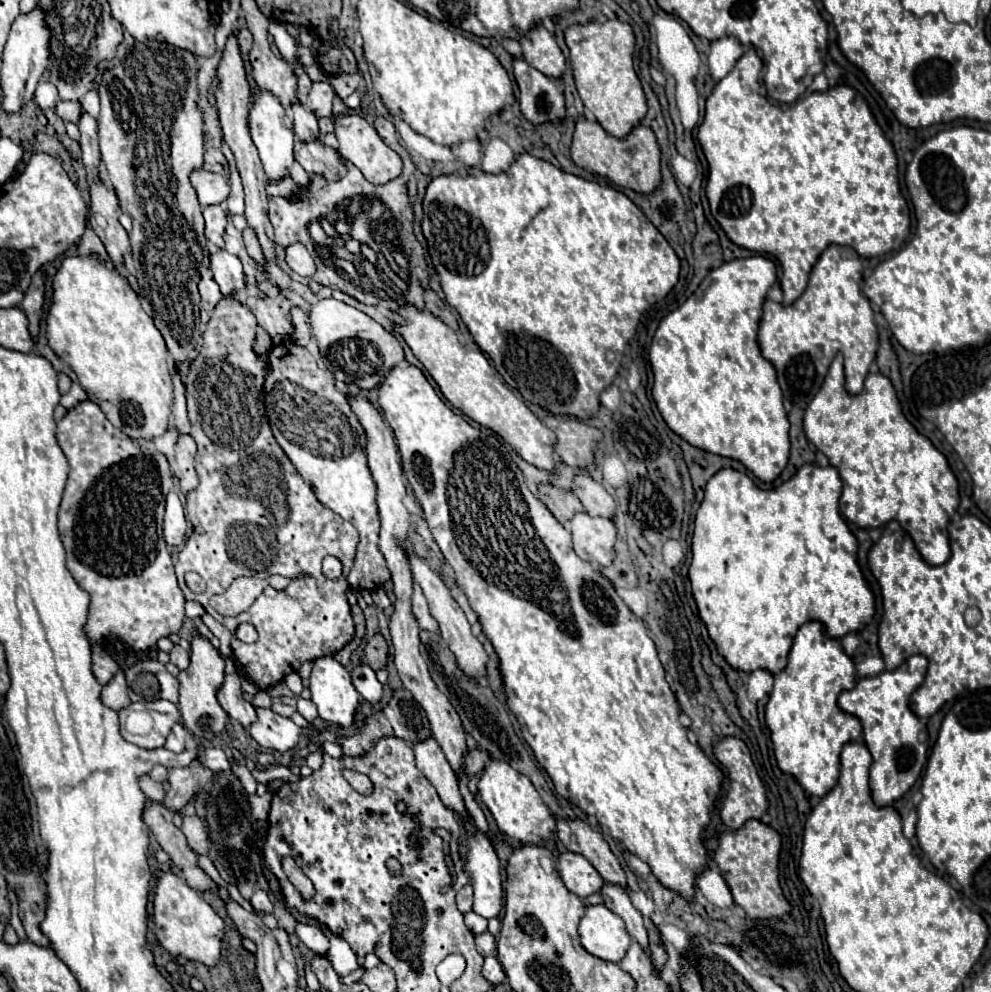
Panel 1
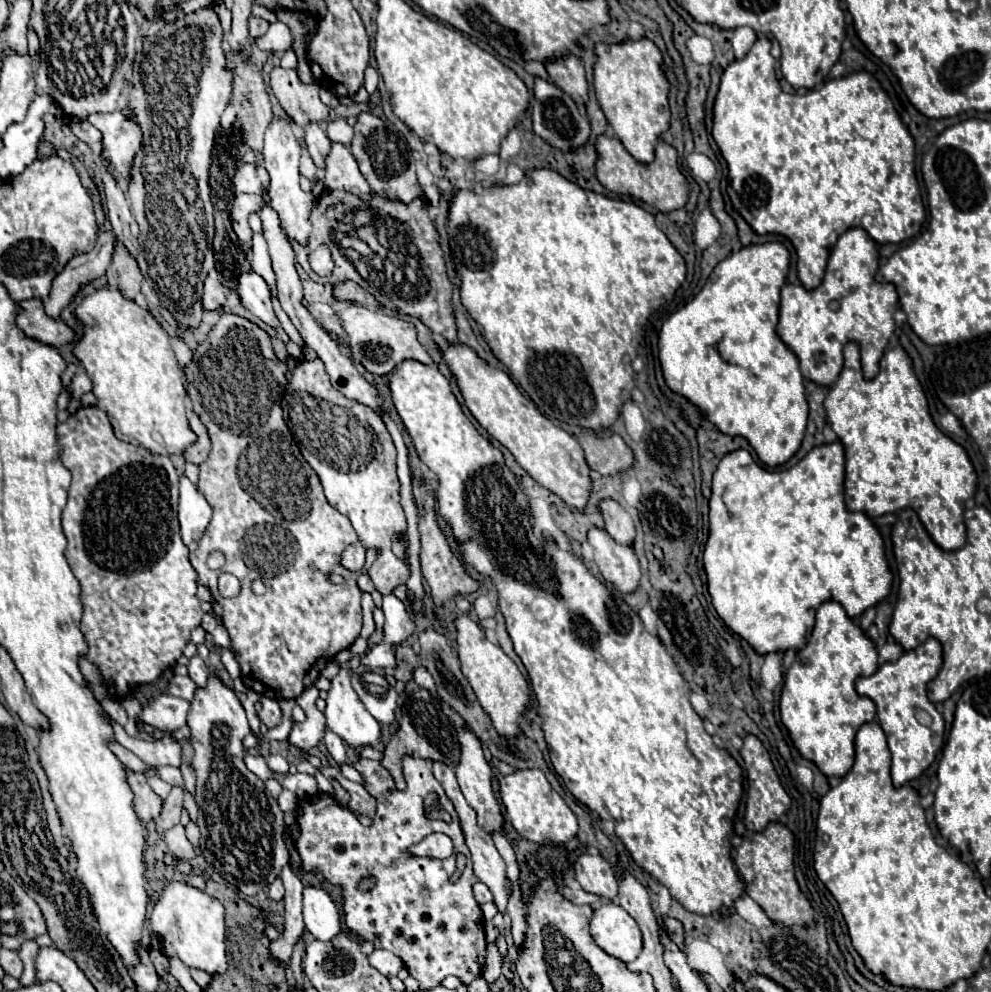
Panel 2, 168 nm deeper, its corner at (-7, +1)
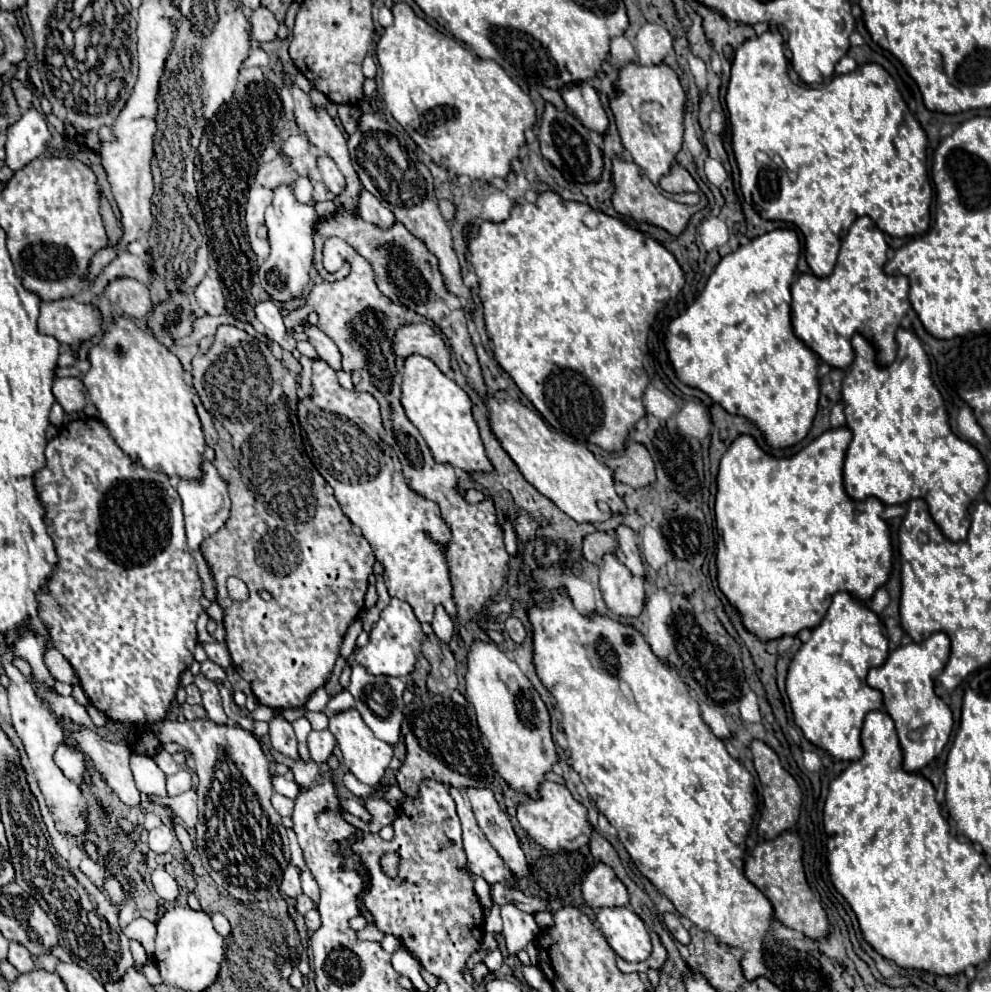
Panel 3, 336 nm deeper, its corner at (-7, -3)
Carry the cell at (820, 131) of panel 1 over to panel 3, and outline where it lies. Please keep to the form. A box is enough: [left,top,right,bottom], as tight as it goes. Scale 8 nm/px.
[725,30,933,278]

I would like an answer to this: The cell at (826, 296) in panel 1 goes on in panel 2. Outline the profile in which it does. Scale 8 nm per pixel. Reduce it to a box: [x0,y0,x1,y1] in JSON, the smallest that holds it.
[777,230,897,386]

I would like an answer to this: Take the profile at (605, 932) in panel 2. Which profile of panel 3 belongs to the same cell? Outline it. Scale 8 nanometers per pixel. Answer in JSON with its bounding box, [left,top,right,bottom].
[597,906,651,962]

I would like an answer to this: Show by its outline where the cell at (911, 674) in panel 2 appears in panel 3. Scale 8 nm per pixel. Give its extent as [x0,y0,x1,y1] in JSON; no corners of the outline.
[867,632,953,772]

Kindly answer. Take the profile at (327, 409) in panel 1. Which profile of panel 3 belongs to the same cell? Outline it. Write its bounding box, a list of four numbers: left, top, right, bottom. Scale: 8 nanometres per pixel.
[297,362,457,622]

